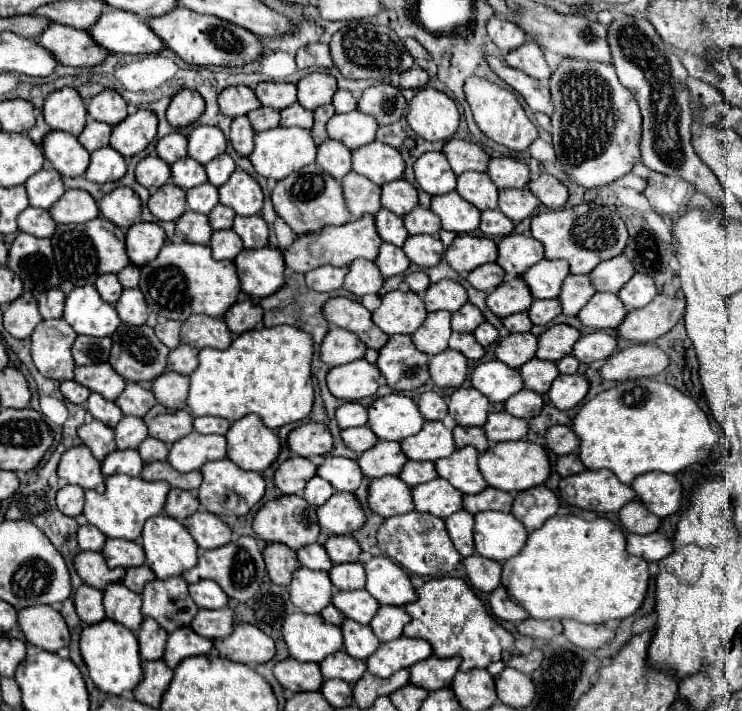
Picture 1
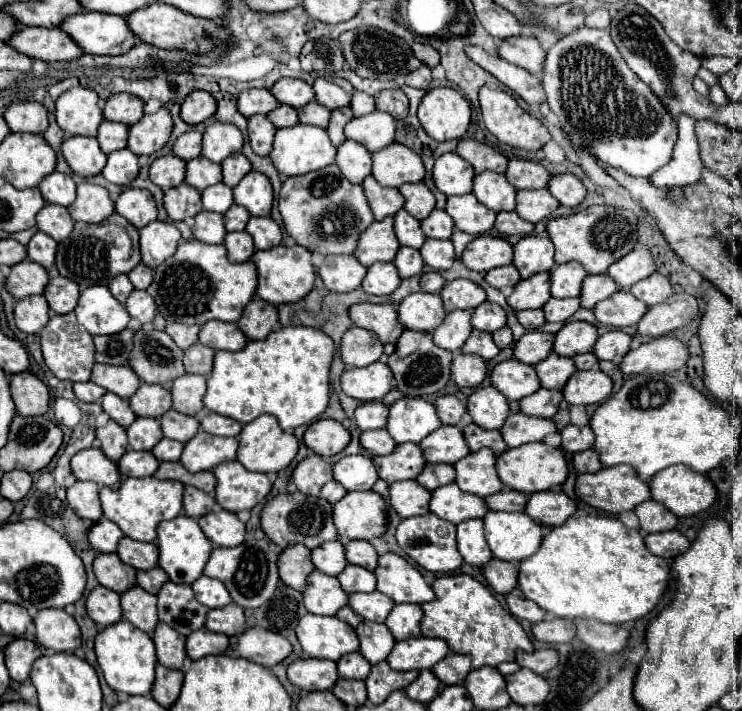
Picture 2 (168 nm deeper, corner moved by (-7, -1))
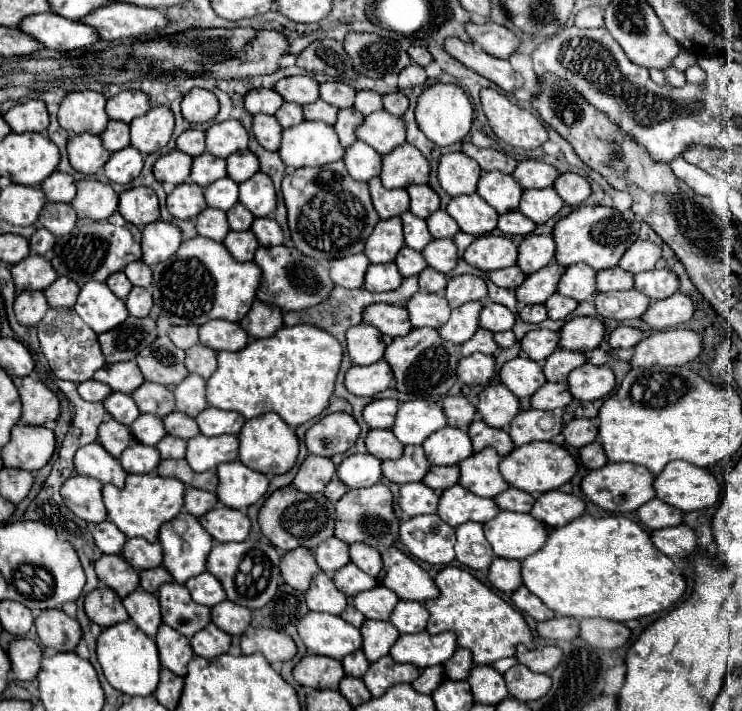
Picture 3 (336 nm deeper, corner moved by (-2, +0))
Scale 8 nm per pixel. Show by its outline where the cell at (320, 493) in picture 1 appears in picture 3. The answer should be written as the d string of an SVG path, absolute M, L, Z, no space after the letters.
M334 478L326 488L324 488L324 494L326 494L326 498L330 498L332 502L336 502L336 500L340 500L344 494L348 492L348 486L342 482L342 480L338 480L338 478Z

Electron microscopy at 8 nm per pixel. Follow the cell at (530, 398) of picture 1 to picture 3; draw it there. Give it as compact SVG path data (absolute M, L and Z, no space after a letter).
M546 382L534 396L532 396L532 408L538 410L556 410L556 408L566 408L574 396L568 390L568 384L556 384L556 382Z

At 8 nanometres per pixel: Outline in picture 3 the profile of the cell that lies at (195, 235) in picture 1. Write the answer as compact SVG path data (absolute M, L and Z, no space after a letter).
M206 208L196 218L196 230L200 236L222 242L230 230L228 220L226 220L226 212L216 210L216 208Z

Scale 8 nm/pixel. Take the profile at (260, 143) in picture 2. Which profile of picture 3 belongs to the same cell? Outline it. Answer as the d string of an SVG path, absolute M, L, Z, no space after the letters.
M258 114L254 116L252 122L252 130L258 138L258 142L266 148L266 150L278 150L280 142L282 142L282 126L274 116L268 114Z

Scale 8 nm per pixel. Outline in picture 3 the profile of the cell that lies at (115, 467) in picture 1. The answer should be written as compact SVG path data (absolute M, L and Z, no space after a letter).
M132 442L132 446L124 450L120 462L128 474L152 474L160 462L160 454L154 446Z

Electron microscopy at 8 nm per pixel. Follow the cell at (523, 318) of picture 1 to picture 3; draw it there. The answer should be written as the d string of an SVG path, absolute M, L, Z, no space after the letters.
M528 304L528 306L522 306L520 308L520 318L524 322L532 322L532 324L538 324L542 320L546 320L546 306L544 304Z

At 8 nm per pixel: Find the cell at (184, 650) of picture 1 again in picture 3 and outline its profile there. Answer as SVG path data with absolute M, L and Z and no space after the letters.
M214 624L206 626L206 630L200 630L194 638L192 638L192 648L198 656L202 658L216 658L220 654L226 654L230 648L232 636L222 632L220 628L216 628Z

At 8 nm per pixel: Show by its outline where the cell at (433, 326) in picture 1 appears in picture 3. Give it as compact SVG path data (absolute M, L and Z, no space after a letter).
M478 300L478 302L466 302L460 308L454 308L450 320L438 330L442 338L454 344L464 344L466 340L470 340L478 330L478 316L482 306L484 304Z

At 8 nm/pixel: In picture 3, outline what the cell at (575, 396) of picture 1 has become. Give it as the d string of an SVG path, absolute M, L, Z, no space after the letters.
M586 364L570 372L568 386L576 400L588 402L588 400L598 400L608 396L616 386L616 382L614 382L614 372L608 366Z

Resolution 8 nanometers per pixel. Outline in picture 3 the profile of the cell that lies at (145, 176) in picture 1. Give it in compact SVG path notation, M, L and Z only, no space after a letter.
M172 150L164 156L160 156L154 164L154 176L156 180L160 180L162 184L182 184L188 180L190 170L192 170L192 156L188 156L186 152L180 150Z

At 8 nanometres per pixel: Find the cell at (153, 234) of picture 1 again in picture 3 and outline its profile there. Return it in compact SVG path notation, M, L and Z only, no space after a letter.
M156 220L142 232L142 262L154 266L170 258L182 242L182 230L174 222Z

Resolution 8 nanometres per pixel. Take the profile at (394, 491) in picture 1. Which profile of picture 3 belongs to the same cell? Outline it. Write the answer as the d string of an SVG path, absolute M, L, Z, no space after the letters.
M412 482L412 484L400 486L400 508L408 516L436 514L438 498L440 496L422 482Z

